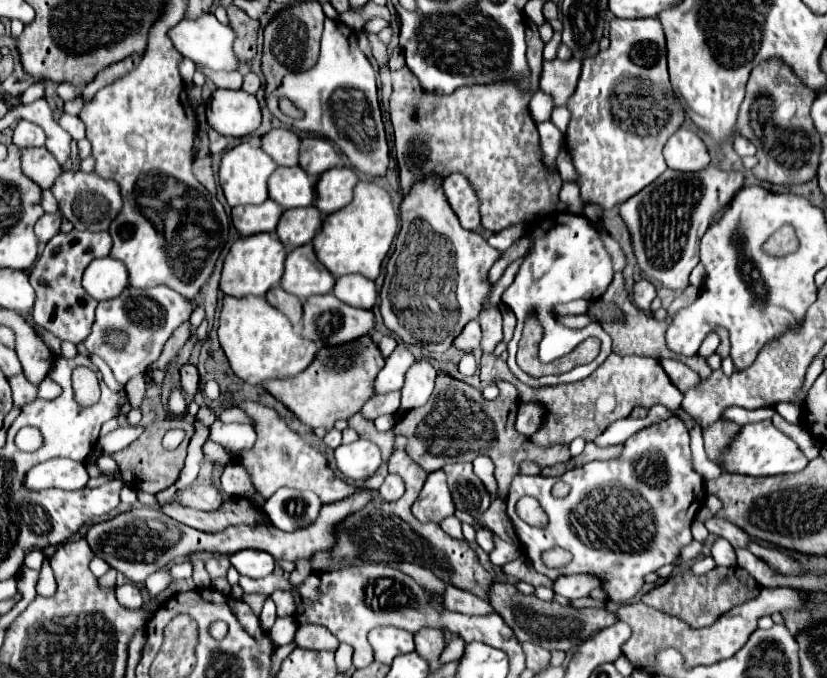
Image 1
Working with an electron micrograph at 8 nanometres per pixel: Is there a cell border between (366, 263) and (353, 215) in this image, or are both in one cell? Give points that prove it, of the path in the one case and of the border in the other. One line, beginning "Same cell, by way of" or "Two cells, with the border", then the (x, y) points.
Same cell, by way of (367, 261)

